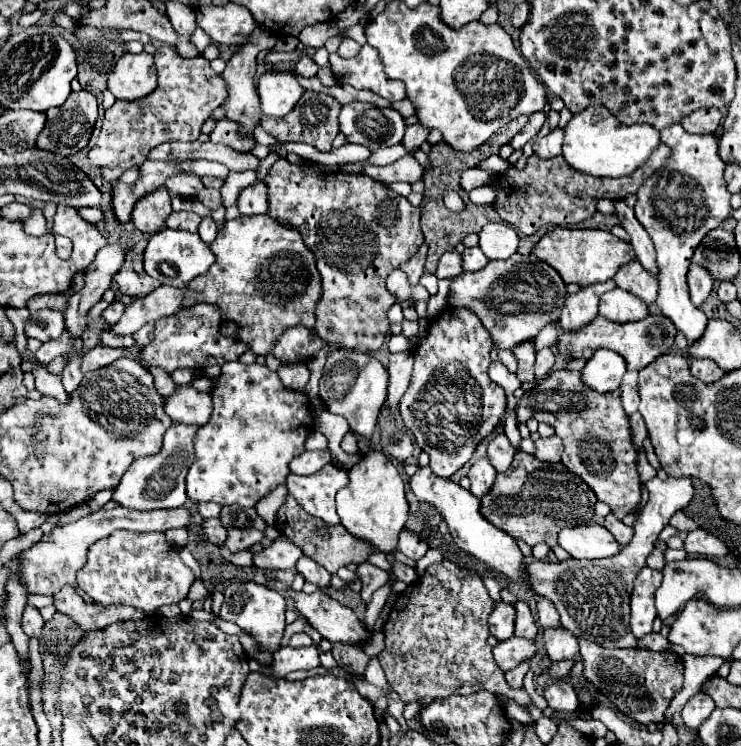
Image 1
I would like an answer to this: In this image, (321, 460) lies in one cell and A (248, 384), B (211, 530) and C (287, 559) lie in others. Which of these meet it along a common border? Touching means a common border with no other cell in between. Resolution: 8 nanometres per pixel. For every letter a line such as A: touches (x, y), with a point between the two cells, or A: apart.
A: touches (293, 458)
B: apart
C: apart

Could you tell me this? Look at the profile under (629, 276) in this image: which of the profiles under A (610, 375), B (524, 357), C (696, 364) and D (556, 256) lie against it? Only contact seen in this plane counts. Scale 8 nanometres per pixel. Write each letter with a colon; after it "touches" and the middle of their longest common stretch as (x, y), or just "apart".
A: apart
B: apart
C: apart
D: touches (621, 266)

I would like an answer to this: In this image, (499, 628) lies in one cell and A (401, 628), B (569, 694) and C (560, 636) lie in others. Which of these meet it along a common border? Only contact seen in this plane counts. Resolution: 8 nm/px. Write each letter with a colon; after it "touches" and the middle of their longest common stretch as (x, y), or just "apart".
A: touches (488, 619)
B: apart
C: apart

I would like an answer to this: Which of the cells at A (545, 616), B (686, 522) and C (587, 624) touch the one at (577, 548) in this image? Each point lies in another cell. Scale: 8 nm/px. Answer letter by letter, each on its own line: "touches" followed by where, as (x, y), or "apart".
A: apart
B: apart
C: touches (596, 558)

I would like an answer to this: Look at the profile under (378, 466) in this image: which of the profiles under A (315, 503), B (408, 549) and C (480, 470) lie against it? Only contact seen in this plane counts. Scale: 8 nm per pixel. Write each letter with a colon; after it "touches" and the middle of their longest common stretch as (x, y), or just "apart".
A: touches (335, 498)
B: touches (398, 537)
C: apart

